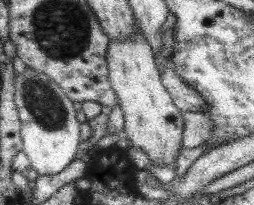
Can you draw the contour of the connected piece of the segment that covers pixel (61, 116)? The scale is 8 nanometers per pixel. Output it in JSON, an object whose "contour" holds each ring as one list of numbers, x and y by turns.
{"contour":[[26,70,17,74,16,103,21,122,24,122,24,153,28,156,31,168,38,176,59,174,74,161,80,150,79,120,76,118,78,104,71,101,57,84,49,81,49,76,37,70]]}

